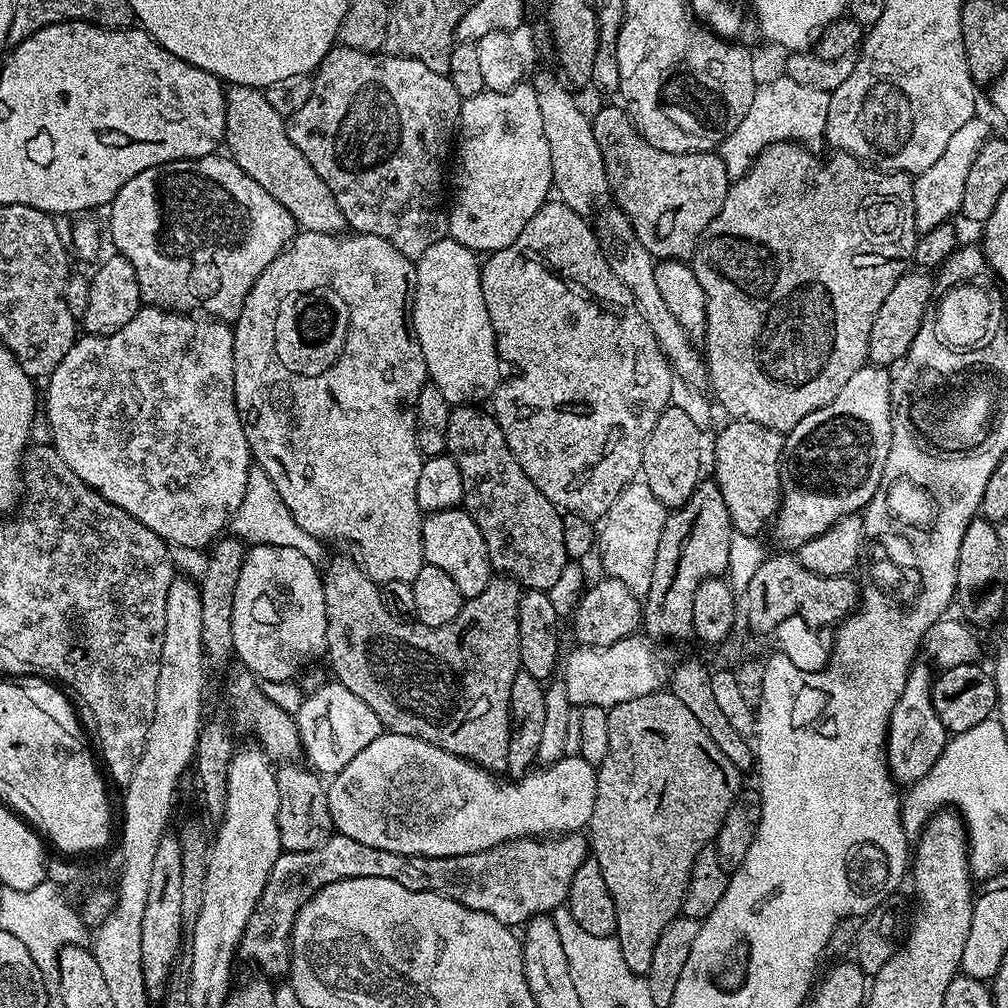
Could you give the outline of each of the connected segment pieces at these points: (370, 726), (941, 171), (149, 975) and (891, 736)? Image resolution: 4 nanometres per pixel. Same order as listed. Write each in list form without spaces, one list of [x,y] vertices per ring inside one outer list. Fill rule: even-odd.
[[[325,682],[303,698],[305,700],[301,702],[300,709],[294,712],[300,746],[303,755],[308,755],[307,763],[325,777],[331,778],[343,770],[350,758],[366,750],[366,746],[370,746],[370,742],[381,734],[378,714],[374,714],[374,710],[370,710],[370,706],[366,706],[358,694],[346,690],[346,686],[339,682]]]
[[[973,118],[970,122],[965,122],[961,128],[950,137],[950,142],[946,146],[946,150],[942,150],[938,162],[934,162],[934,166],[930,166],[930,170],[919,173],[913,179],[914,186],[914,220],[916,222],[917,233],[926,230],[934,230],[934,226],[942,226],[949,223],[953,219],[952,215],[957,215],[962,206],[962,198],[966,194],[966,174],[970,174],[970,166],[974,166],[974,158],[978,154],[978,150],[982,150],[985,140],[989,139],[988,124],[981,118]]]
[[[166,834],[158,842],[154,863],[150,870],[150,890],[146,890],[146,915],[142,917],[142,970],[149,997],[156,998],[167,986],[172,964],[179,954],[182,934],[181,913],[182,850],[175,835]]]
[[[916,663],[906,678],[906,686],[890,714],[888,723],[888,739],[886,741],[886,759],[892,779],[900,786],[911,786],[926,775],[936,763],[943,748],[947,746],[950,733],[942,726],[942,718],[938,718],[938,710],[934,710],[932,701],[933,673],[928,673]]]

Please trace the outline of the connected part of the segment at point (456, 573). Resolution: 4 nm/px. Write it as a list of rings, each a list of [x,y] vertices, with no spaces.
[[[463,507],[447,508],[441,512],[429,512],[423,517],[422,550],[424,563],[438,566],[458,586],[465,600],[474,598],[486,590],[492,581],[494,569],[490,562],[490,554],[486,554],[486,542],[482,542],[482,530],[470,518]]]

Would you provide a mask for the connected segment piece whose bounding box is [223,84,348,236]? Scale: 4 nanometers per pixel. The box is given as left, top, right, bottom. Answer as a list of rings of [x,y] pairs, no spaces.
[[[234,84],[225,91],[224,101],[226,102],[226,130],[223,147],[232,161],[242,166],[242,170],[250,174],[250,178],[254,178],[254,182],[258,182],[258,186],[262,186],[266,194],[278,198],[278,202],[282,202],[282,206],[290,210],[290,214],[296,219],[297,229],[331,236],[343,233],[348,228],[348,223],[342,210],[338,210],[338,202],[334,202],[334,194],[330,194],[330,186],[326,186],[326,182],[318,178],[318,170],[314,170],[314,166],[306,162],[306,154],[302,154],[302,150],[294,146],[285,117],[280,116],[278,110],[270,106],[270,102],[266,102],[263,91],[259,88]]]

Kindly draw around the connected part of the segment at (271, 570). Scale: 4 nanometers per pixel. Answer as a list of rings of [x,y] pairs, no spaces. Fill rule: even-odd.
[[[255,545],[244,553],[241,574],[234,589],[233,650],[245,669],[264,680],[299,677],[326,652],[326,598],[321,569],[301,550],[285,546]]]

